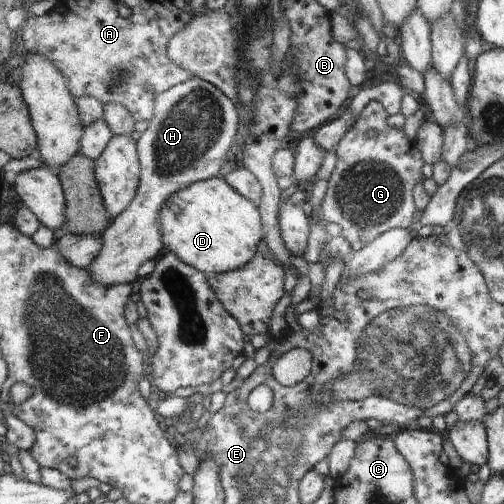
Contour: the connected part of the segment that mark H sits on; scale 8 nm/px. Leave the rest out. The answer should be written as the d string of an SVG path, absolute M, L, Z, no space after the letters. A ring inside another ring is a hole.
M194 76L158 97L153 121L136 142L142 164L138 194L129 209L102 233L102 252L87 269L94 283L103 287L134 285L141 264L156 261L165 252L160 223L163 210L176 193L221 176L227 152L239 142L240 113L217 86Z

